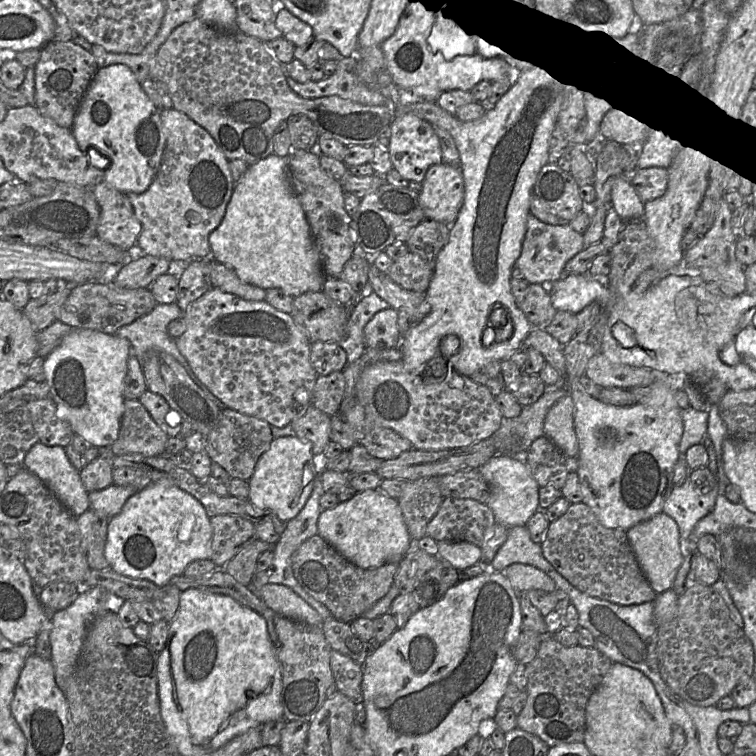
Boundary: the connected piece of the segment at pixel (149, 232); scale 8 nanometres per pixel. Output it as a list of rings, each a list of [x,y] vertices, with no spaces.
[[[161,110],[161,123],[166,143],[159,170],[146,191],[126,194],[141,224],[136,245],[143,255],[171,261],[208,259],[209,235],[223,220],[235,185],[229,160],[213,137],[183,112]]]

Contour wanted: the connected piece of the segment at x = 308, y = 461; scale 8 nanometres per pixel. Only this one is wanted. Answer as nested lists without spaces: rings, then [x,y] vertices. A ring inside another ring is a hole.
[[[286,436],[273,439],[269,448],[256,463],[249,486],[248,500],[256,507],[268,510],[279,520],[288,522],[297,516],[311,496],[315,479],[318,477],[318,459],[313,455],[311,444],[296,436]]]

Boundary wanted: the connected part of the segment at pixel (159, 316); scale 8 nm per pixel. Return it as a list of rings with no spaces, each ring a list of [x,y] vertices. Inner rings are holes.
[[[175,302],[157,304],[149,313],[119,328],[115,335],[130,343],[131,354],[140,361],[141,366],[148,351],[159,349],[174,358],[186,370],[191,379],[204,391],[207,391],[193,373],[186,359],[178,351],[175,340],[167,332],[169,323],[179,319],[182,313],[183,311]]]

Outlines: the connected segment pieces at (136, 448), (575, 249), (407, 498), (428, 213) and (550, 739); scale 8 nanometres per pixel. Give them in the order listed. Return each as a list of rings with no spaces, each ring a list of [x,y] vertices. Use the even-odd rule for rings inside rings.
[[[125,399],[119,435],[108,451],[113,456],[159,456],[164,453],[168,439],[139,400]]]
[[[529,214],[521,254],[514,267],[522,272],[529,285],[549,286],[560,278],[565,265],[583,249],[583,235],[572,229],[569,223],[551,225]]]
[[[437,478],[409,480],[397,499],[409,534],[415,540],[426,536],[426,527],[444,500]]]
[[[440,163],[426,172],[419,191],[425,219],[451,225],[464,200],[464,180],[459,165]]]
[[[545,636],[539,645],[538,654],[527,665],[527,701],[517,715],[516,728],[539,737],[550,747],[583,742],[587,703],[612,663],[595,647],[582,647],[579,644],[564,647],[554,636]]]

